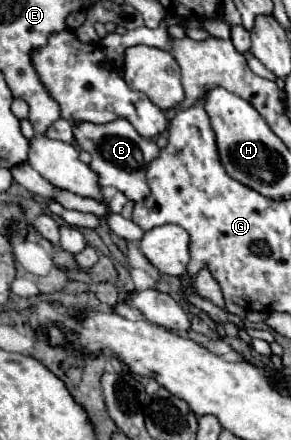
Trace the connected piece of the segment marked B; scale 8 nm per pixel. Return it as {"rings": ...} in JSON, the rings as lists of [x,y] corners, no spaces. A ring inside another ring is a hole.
{"rings":[[[115,119],[105,125],[93,125],[93,123],[79,123],[73,127],[77,143],[91,153],[91,169],[99,175],[99,183],[103,187],[115,187],[121,193],[125,193],[131,201],[143,201],[151,193],[147,187],[147,167],[153,159],[159,157],[159,147],[155,141],[141,137],[135,127],[127,119]]]}

